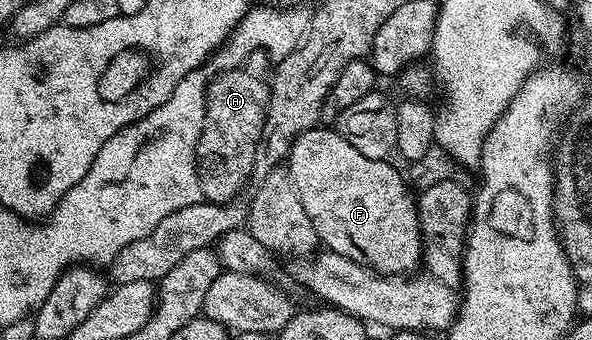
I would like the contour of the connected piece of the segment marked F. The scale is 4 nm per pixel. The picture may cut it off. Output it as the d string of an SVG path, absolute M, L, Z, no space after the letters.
M316 127L305 131L293 142L285 168L293 187L297 187L301 207L305 207L309 223L313 223L313 231L330 252L345 255L345 259L353 259L353 263L361 263L377 273L401 277L414 274L418 270L415 268L420 268L423 237L419 233L416 198L413 193L411 197L407 190L409 185L404 174L402 177L391 164L390 160L378 161L361 155L361 151L357 151L357 147L349 147L349 143L334 128Z

